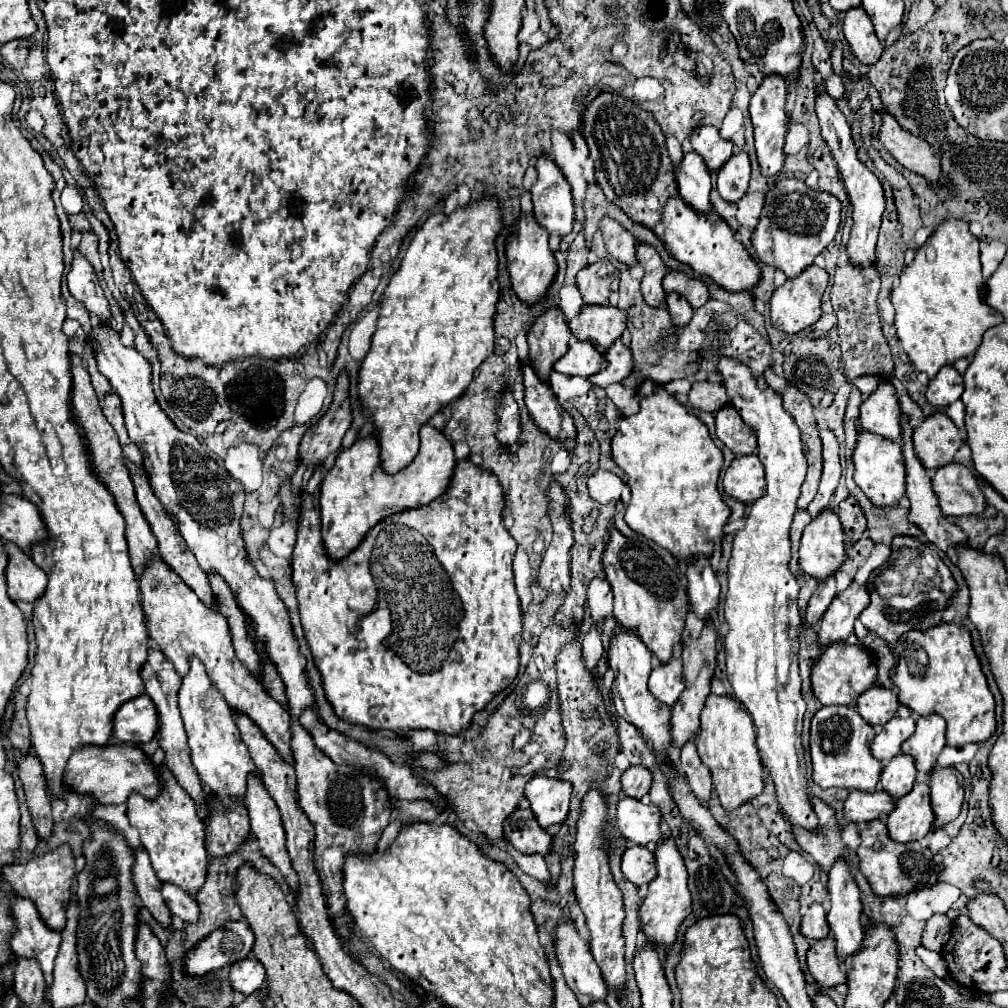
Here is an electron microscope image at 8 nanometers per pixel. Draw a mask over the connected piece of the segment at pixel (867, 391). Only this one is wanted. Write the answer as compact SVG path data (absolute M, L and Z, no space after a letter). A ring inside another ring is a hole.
M860 376L860 378L854 380L854 384L864 396L870 396L882 384L882 378L878 378L878 376Z

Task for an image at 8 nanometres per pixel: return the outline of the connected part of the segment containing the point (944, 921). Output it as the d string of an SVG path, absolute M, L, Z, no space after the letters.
M934 914L926 922L926 928L922 932L922 946L928 950L940 952L950 940L950 928L952 928L952 922L946 914Z

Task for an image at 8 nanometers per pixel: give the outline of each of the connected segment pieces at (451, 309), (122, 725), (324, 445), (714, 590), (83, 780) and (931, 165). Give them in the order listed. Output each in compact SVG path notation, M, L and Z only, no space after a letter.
M484 194L482 198L470 202L468 206L464 208L456 208L452 214L434 214L430 216L420 228L418 232L414 234L412 242L410 242L410 248L398 268L398 272L392 276L384 296L382 296L382 308L380 308L380 318L378 318L378 328L372 336L372 346L362 362L362 368L360 368L360 378L358 378L358 396L362 400L362 406L364 410L370 414L370 418L374 420L374 428L376 428L376 434L378 434L378 440L380 440L380 448L382 448L382 466L386 472L394 474L398 472L400 468L408 466L416 452L418 452L418 430L422 424L426 424L444 404L450 404L454 398L458 398L472 382L474 378L474 372L478 370L478 366L490 356L494 354L494 338L496 338L496 332L494 332L494 314L496 314L496 302L500 298L500 286L498 286L498 250L496 250L496 238L498 234L502 232L504 228L504 220L502 220L502 212L500 212L500 204L496 200L496 196L490 196L490 194Z
M140 694L128 702L124 702L112 720L114 738L120 742L150 742L156 736L158 720L156 708L146 694Z
M340 372L336 386L334 386L334 398L326 414L320 416L316 424L308 428L308 432L302 438L300 444L300 460L304 460L308 466L318 466L326 460L330 452L340 450L342 438L352 422L352 408L350 408L350 378L346 372Z
M656 388L652 396L640 400L638 414L626 416L620 420L618 432L612 438L612 458L624 470L626 482L632 492L624 520L634 532L646 538L652 538L658 546L666 548L678 562L688 564L686 576L688 576L690 610L702 622L712 620L712 612L718 610L718 602L720 602L720 582L714 570L710 568L708 558L720 546L722 528L728 522L732 512L718 492L718 474L720 474L724 458L722 458L720 448L712 442L706 424L702 424L686 406L678 404L674 396L668 396L664 388Z
M82 746L76 748L72 760L66 766L64 786L82 796L92 796L98 804L124 804L132 790L144 798L156 798L160 794L156 766L138 746Z
M882 112L882 126L876 138L904 168L924 176L932 186L938 186L940 162L936 154L928 148L928 142L900 128L892 114Z

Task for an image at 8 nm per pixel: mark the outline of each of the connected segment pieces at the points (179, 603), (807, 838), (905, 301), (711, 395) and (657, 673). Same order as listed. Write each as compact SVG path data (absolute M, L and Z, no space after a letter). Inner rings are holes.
M152 554L152 558L144 566L144 572L140 576L140 590L142 606L148 618L148 634L174 664L176 672L184 676L188 672L188 658L198 656L206 666L208 678L222 692L226 702L234 710L248 714L260 726L264 736L274 744L278 754L284 760L292 762L290 714L272 696L268 696L262 684L252 680L252 676L248 676L248 670L236 660L226 618L220 612L200 604L200 600L196 600L196 594L184 582L180 582L180 576L176 576L176 572L172 572L172 568L168 568L168 564L164 564L158 554Z
M810 796L810 804L818 816L818 830L812 832L800 826L792 826L792 824L788 826L798 846L804 852L808 852L824 872L828 872L828 868L832 868L832 864L846 854L846 846L840 838L842 830L834 818L834 810L826 802L822 802L816 796Z
M946 220L928 242L916 250L914 262L904 266L900 284L892 290L890 300L896 310L896 336L910 362L932 378L926 400L936 408L946 408L962 396L962 376L952 364L972 356L982 342L982 334L1002 320L1000 312L984 302L982 288L978 238L972 236L966 220Z
M694 382L692 390L688 392L688 402L692 408L716 414L720 408L724 408L728 404L728 396L726 396L722 384Z
M672 656L666 664L658 664L650 672L648 680L650 692L666 706L674 706L678 696L684 690L684 676L682 676L682 662L680 658Z

